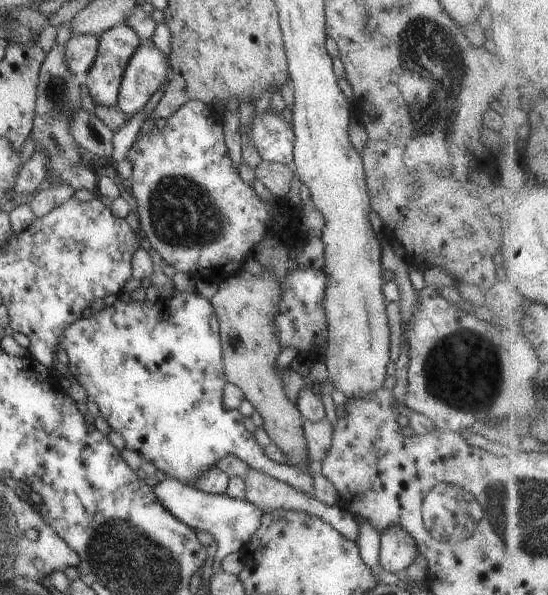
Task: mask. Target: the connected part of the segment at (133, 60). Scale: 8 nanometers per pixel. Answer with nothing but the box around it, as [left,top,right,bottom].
[117,45,169,117]

